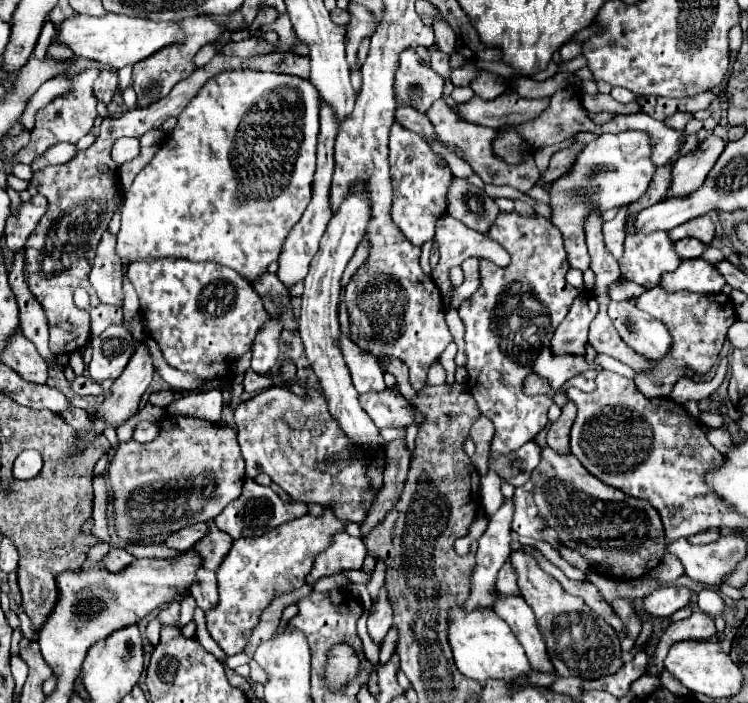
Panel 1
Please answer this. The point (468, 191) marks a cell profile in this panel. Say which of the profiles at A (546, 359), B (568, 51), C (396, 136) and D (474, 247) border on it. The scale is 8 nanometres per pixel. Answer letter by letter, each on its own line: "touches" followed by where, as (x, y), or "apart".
A: touches (492, 223)
B: apart
C: touches (445, 195)
D: touches (465, 224)

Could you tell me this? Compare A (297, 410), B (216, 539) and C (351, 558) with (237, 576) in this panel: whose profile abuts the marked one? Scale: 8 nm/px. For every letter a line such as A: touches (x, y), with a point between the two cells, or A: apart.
A: touches (336, 513)
B: touches (225, 556)
C: touches (321, 553)

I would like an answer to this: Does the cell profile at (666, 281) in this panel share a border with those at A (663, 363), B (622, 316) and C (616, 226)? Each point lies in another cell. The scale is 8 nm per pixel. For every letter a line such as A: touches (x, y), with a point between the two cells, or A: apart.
A: touches (687, 290)
B: apart
C: apart

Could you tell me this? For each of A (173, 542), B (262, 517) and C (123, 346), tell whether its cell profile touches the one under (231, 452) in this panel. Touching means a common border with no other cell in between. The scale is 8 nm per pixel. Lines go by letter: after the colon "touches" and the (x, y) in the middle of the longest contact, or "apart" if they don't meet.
A: touches (185, 526)
B: touches (232, 500)
C: apart

